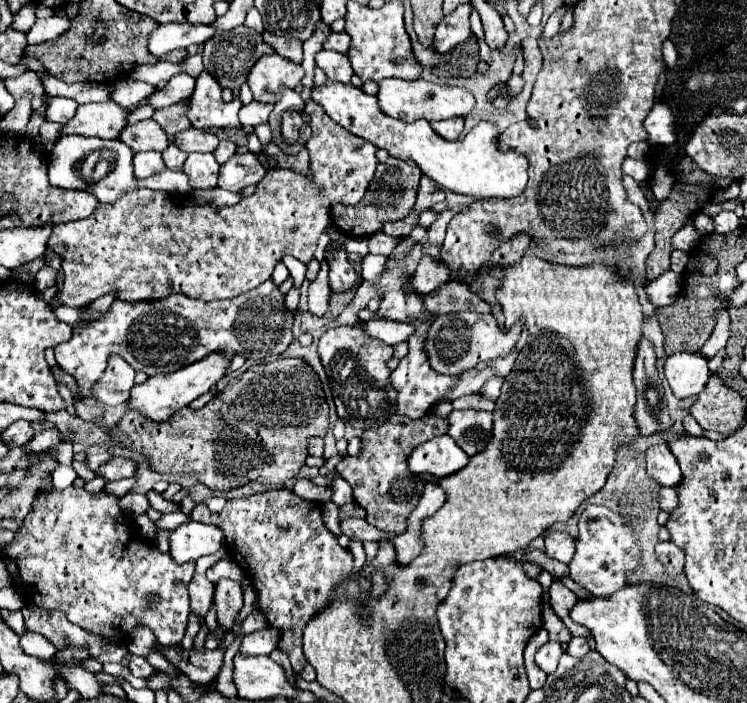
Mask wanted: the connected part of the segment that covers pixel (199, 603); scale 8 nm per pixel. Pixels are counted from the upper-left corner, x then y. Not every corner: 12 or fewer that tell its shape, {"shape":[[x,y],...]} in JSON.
{"shape":[[218,554],[198,558],[194,578],[188,584],[190,608],[202,620],[214,598],[214,584],[204,572],[226,558]]}

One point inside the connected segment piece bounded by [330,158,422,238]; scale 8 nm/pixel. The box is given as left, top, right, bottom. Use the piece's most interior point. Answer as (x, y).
(391, 196)

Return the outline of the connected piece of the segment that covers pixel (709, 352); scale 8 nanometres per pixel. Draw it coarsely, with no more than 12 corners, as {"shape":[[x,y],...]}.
{"shape":[[728,310],[718,312],[712,336],[700,348],[712,360],[728,342]]}

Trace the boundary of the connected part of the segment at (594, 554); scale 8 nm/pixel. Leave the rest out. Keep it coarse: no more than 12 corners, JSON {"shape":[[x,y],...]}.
{"shape":[[586,506],[570,578],[596,598],[628,586],[642,552],[622,514]]}

